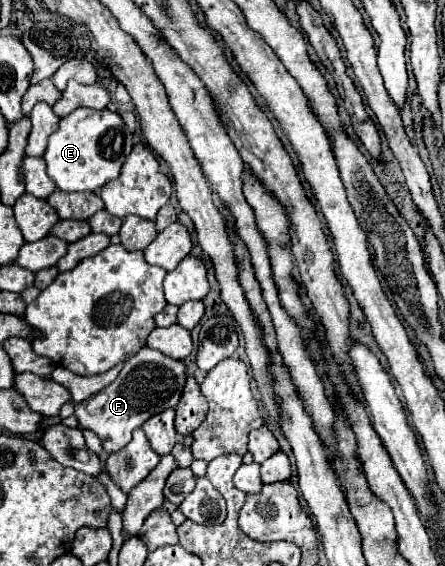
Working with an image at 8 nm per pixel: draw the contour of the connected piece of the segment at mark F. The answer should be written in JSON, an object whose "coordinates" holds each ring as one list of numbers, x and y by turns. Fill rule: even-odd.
{"coordinates":[[145,346,137,352,137,356,125,362,125,366,121,368,113,384,109,384,107,388,88,399,87,402,77,404,75,416,81,428,87,428,97,434,105,452,109,454,117,452,129,444,131,432,139,428,145,420,149,420,157,412,177,406,183,394,183,388,185,388,185,380,187,380,185,372,187,368,183,362,167,358,165,354]]}

